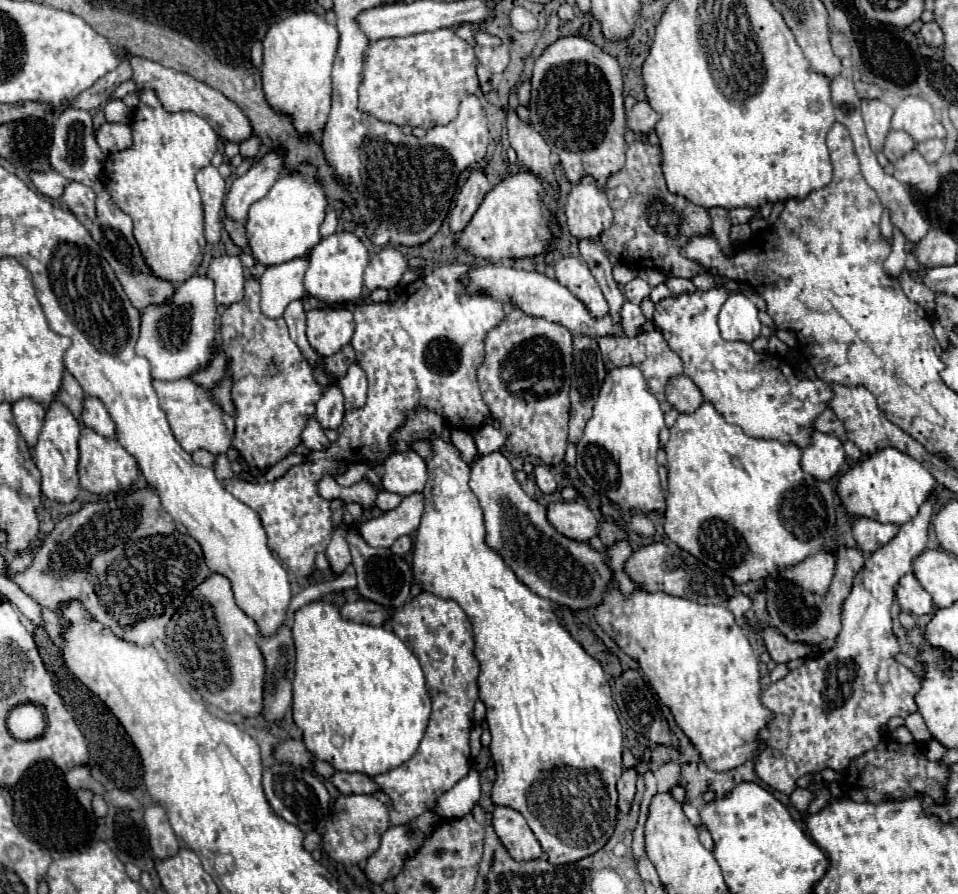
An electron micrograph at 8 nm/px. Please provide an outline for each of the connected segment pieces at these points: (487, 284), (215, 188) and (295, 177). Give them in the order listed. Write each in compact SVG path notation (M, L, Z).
M472 265L468 273L462 277L462 287L466 295L486 295L492 297L500 303L512 303L514 307L522 309L530 317L542 317L546 321L554 321L564 325L572 335L588 335L588 337L602 337L608 333L624 333L624 335L636 335L640 333L644 325L644 315L640 311L640 305L626 301L622 307L622 321L616 325L612 323L612 317L606 315L602 319L594 319L588 309L564 289L558 281L548 279L544 273L528 273L528 271L518 271L514 267L506 265Z
M208 165L198 171L196 185L202 193L202 203L204 203L206 239L208 239L208 243L216 245L216 243L220 243L220 237L222 237L220 211L222 211L222 201L226 195L226 181L220 177L216 167Z
M302 165L300 171L280 177L268 195L254 201L246 219L248 247L254 259L262 265L280 265L298 257L306 257L320 243L320 225L326 215L326 195L316 181L316 169Z

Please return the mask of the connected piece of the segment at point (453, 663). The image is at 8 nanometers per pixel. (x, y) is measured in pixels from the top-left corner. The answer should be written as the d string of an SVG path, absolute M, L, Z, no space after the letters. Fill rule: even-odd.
M422 591L402 609L398 609L390 623L392 631L402 641L406 641L412 653L420 659L432 699L430 721L416 755L386 775L374 777L374 781L390 799L390 823L404 825L430 811L436 799L444 791L452 789L452 785L470 771L470 727L472 709L478 699L476 677L480 669L476 657L472 655L472 625L456 601Z

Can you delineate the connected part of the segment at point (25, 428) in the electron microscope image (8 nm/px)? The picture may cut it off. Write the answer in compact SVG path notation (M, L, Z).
M22 399L22 401L12 405L12 413L14 413L16 427L22 433L28 449L32 449L38 441L46 409L42 405L38 405L36 401L32 401L32 399Z

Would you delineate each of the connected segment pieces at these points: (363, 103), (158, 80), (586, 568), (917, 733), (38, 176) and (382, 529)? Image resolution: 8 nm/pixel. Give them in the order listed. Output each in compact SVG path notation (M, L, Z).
M438 29L432 33L416 33L410 37L392 37L370 43L364 67L362 67L362 83L358 89L358 109L376 117L384 123L394 123L398 127L422 127L432 129L436 125L446 125L458 115L458 105L468 95L474 95L480 87L476 75L478 59L474 49L460 39L454 29Z
M150 63L148 77L132 77L132 81L136 83L138 89L156 91L156 95L158 95L158 99L166 111L192 111L198 117L204 117L224 143L228 143L228 141L242 143L252 135L252 125L250 125L248 117L244 115L244 111L234 101L224 97L220 91L208 87L206 83L190 77L188 73L162 67L160 63Z
M502 453L480 455L470 467L470 489L480 501L486 525L486 545L494 549L514 575L536 595L570 611L598 607L614 579L604 555L588 543L560 535L546 519L546 509L530 499L518 485L508 459Z
M912 713L912 715L908 715L906 717L906 727L910 729L910 733L914 735L914 739L916 739L916 743L928 743L930 739L932 739L932 735L930 735L930 731L928 731L928 727L926 727L926 723L924 723L924 719L922 719L922 715L920 713Z
M46 171L46 173L32 173L32 183L50 199L60 199L62 191L68 183L66 177L62 177L56 171Z
M422 493L408 495L396 509L364 521L360 525L360 535L372 547L390 547L398 537L410 535L412 531L418 529L422 513L424 513L424 495Z

